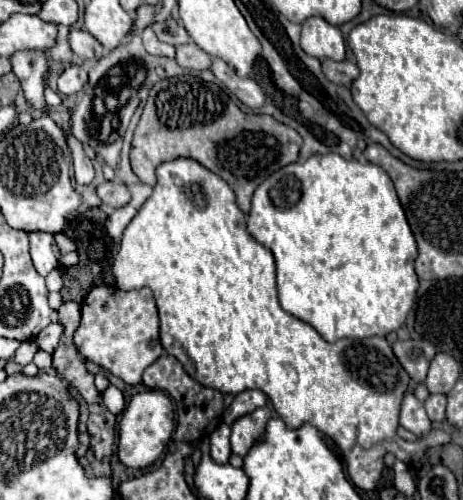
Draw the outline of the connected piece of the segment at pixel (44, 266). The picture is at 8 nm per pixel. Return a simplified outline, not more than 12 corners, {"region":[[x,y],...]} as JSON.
{"region":[[28,233],[33,265],[49,275],[59,261],[51,251],[53,235]]}

